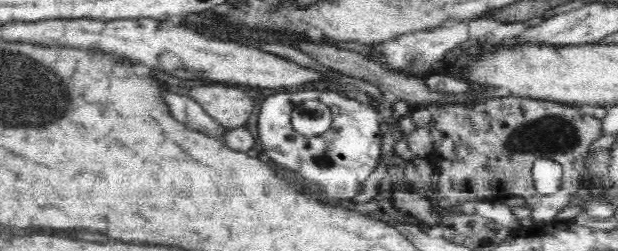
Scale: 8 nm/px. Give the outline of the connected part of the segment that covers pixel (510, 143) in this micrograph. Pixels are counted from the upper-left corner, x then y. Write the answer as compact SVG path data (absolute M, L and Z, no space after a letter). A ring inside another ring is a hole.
M506 98L506 100L488 100L486 104L478 106L460 106L448 104L437 108L432 122L427 124L434 137L434 150L427 156L430 164L435 166L438 173L437 196L440 207L451 209L464 207L475 201L490 201L491 203L504 202L506 198L520 196L524 198L526 205L530 205L534 211L532 218L536 223L542 221L551 222L556 219L566 206L580 203L578 194L582 194L583 160L588 148L594 140L598 139L601 121L592 117L589 111L582 106L566 106L564 102L558 102L556 106L552 102L538 102L538 100L518 100L518 98ZM538 158L554 160L563 166L562 186L551 195L543 195L536 189L532 176L533 164Z

